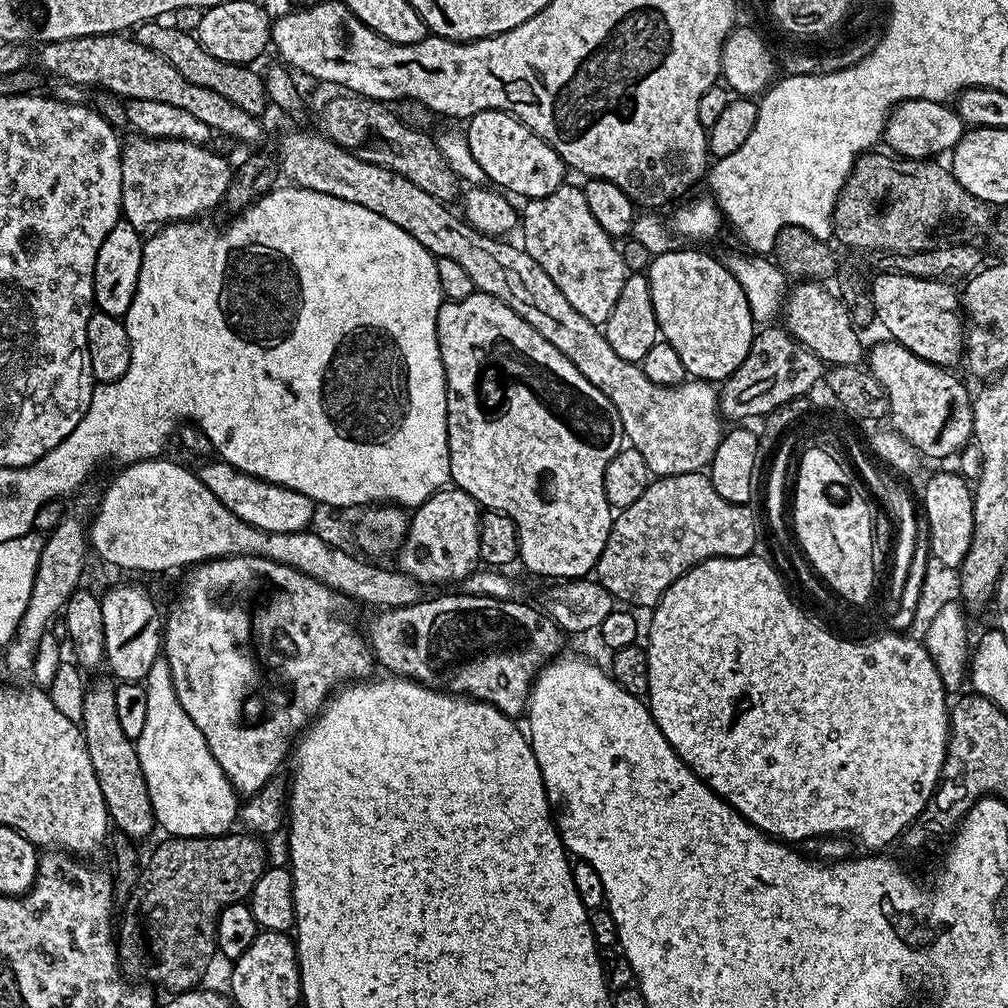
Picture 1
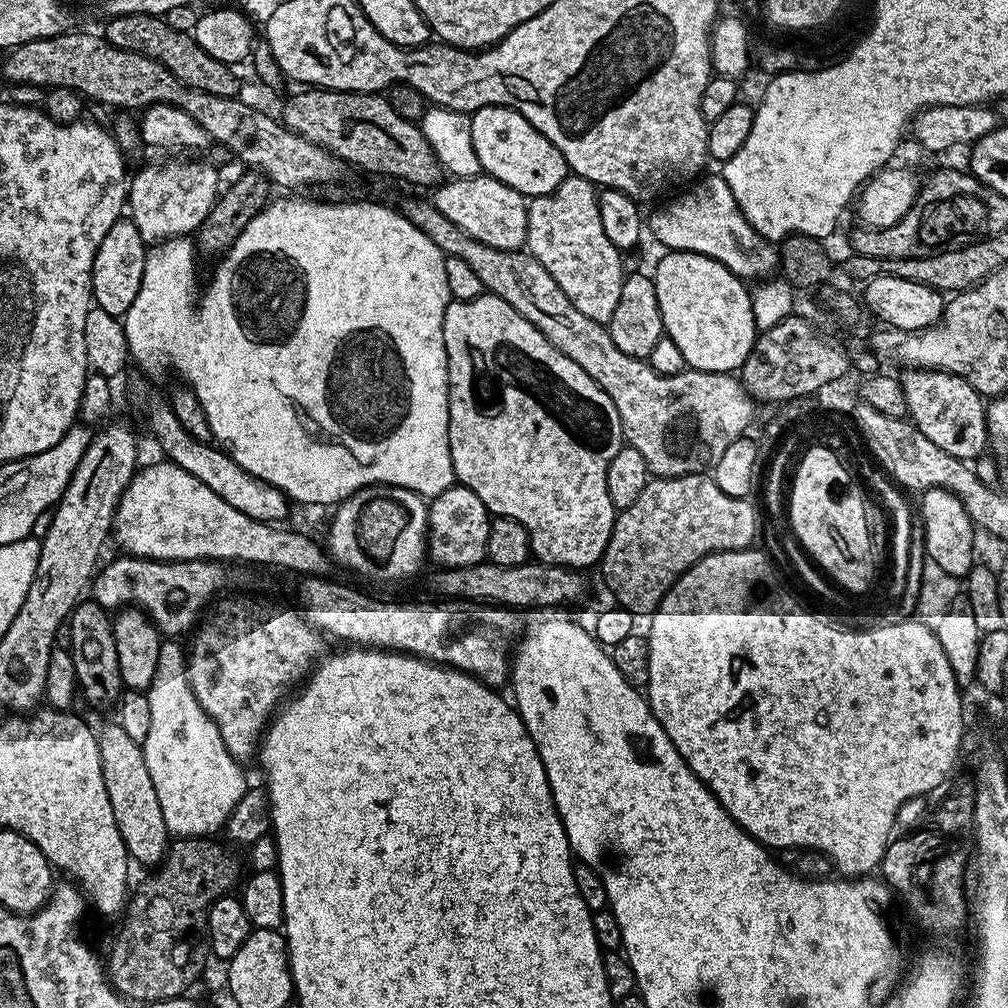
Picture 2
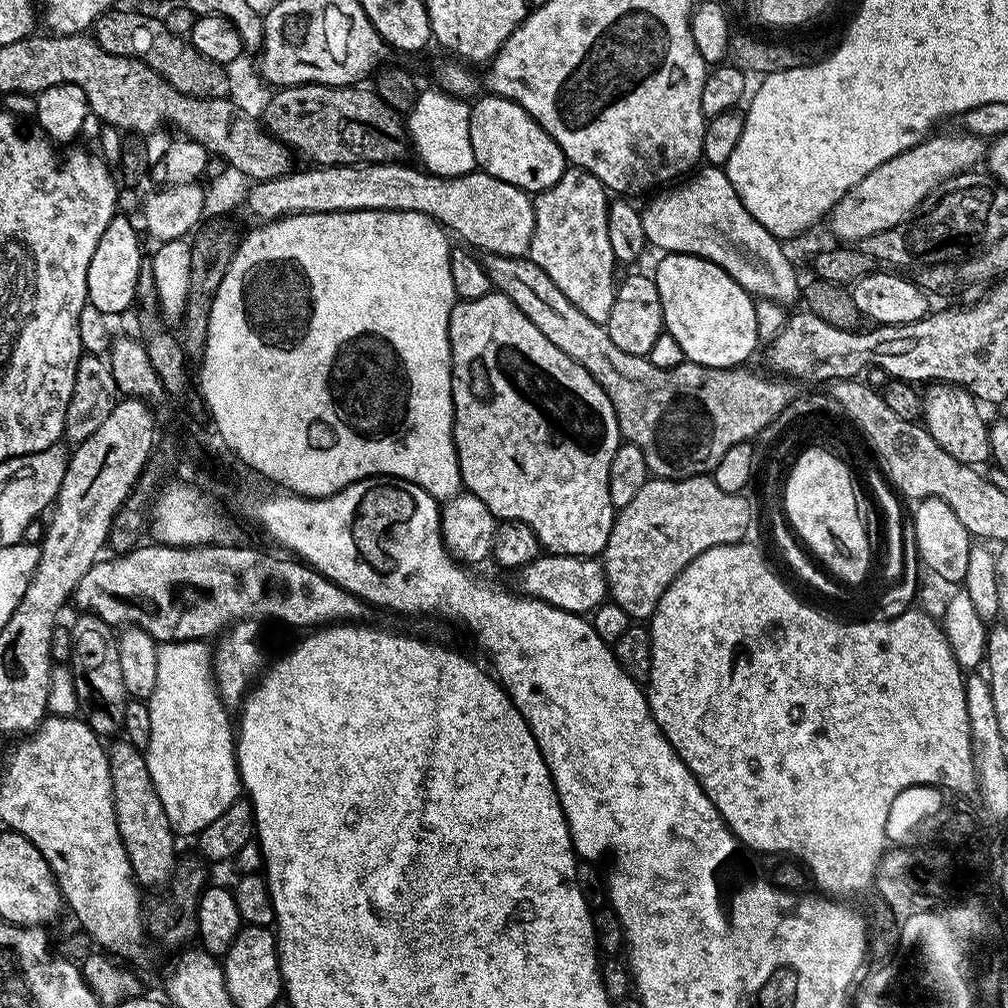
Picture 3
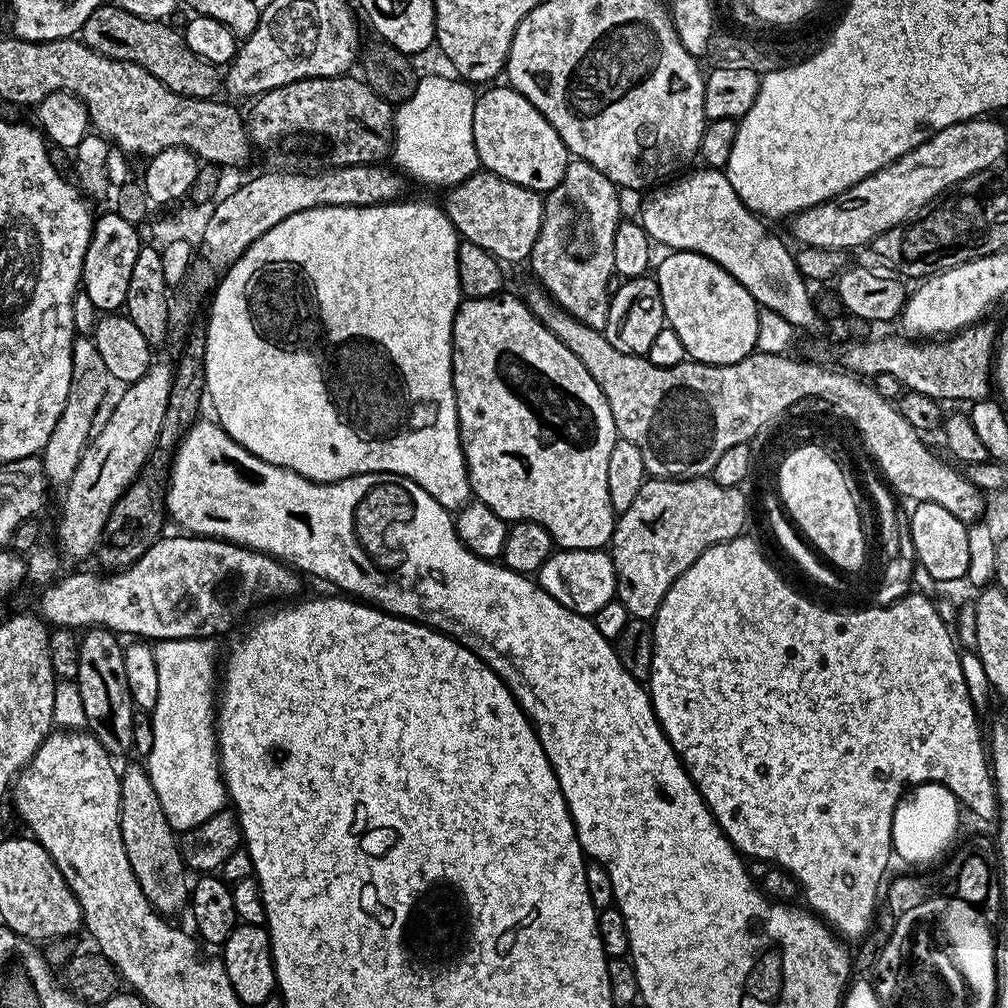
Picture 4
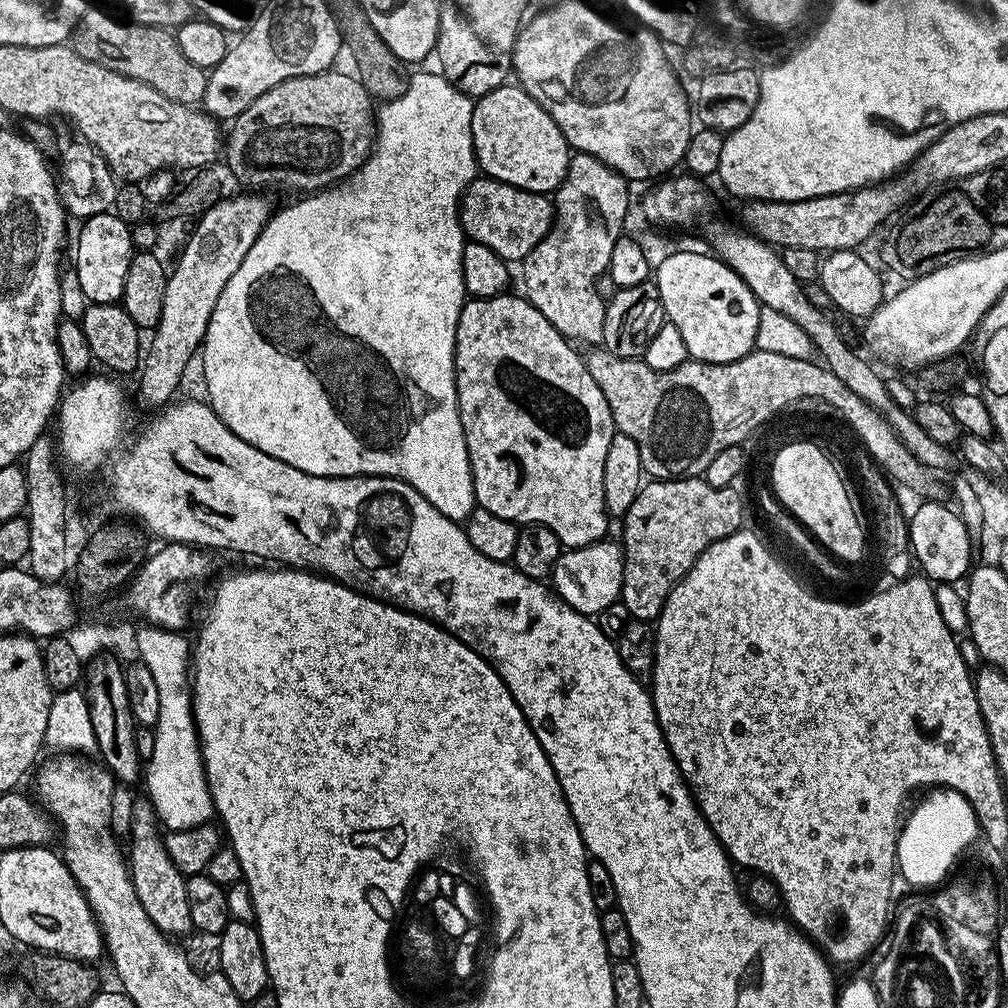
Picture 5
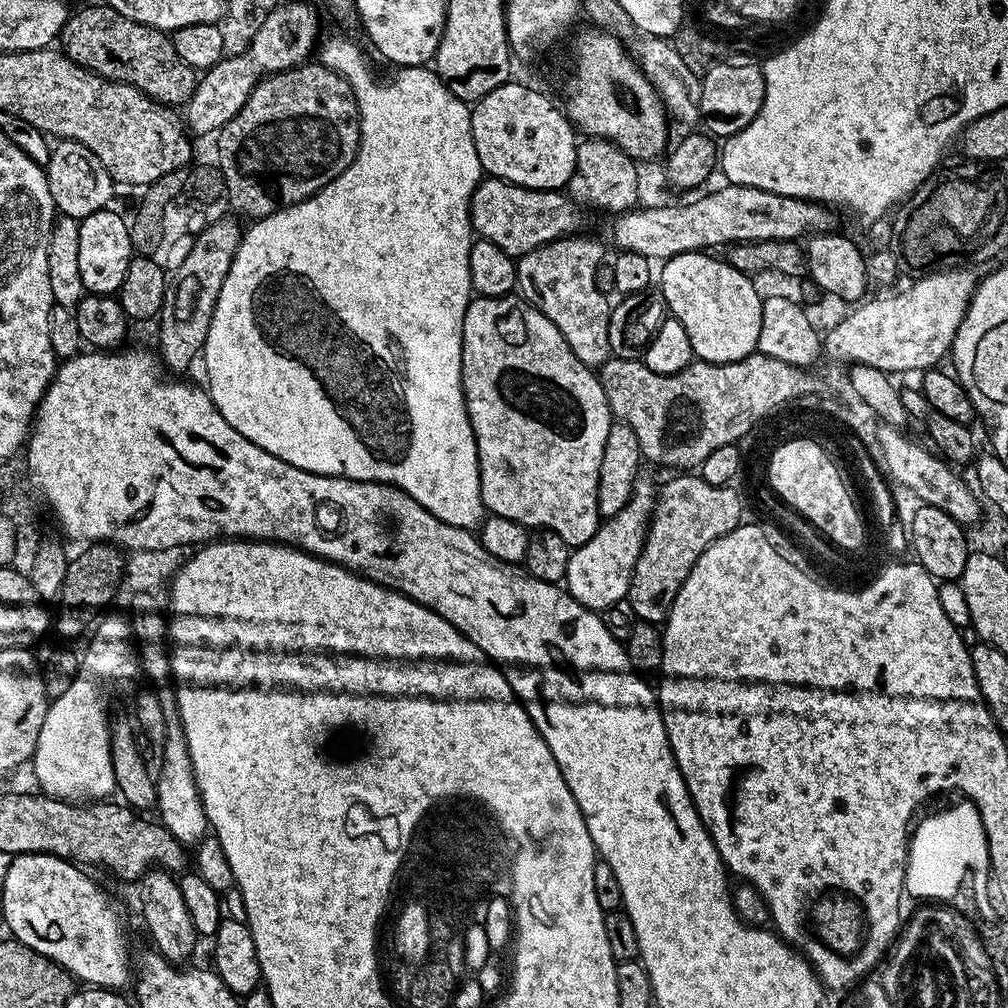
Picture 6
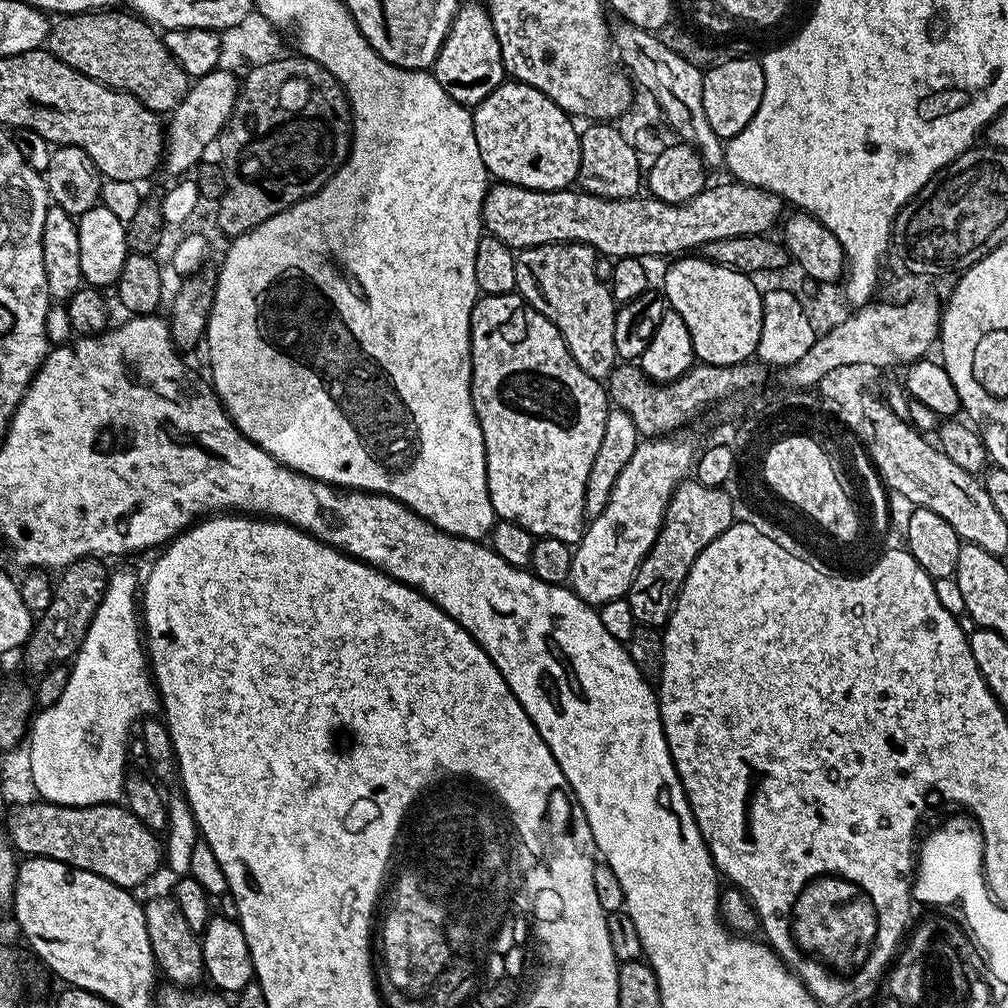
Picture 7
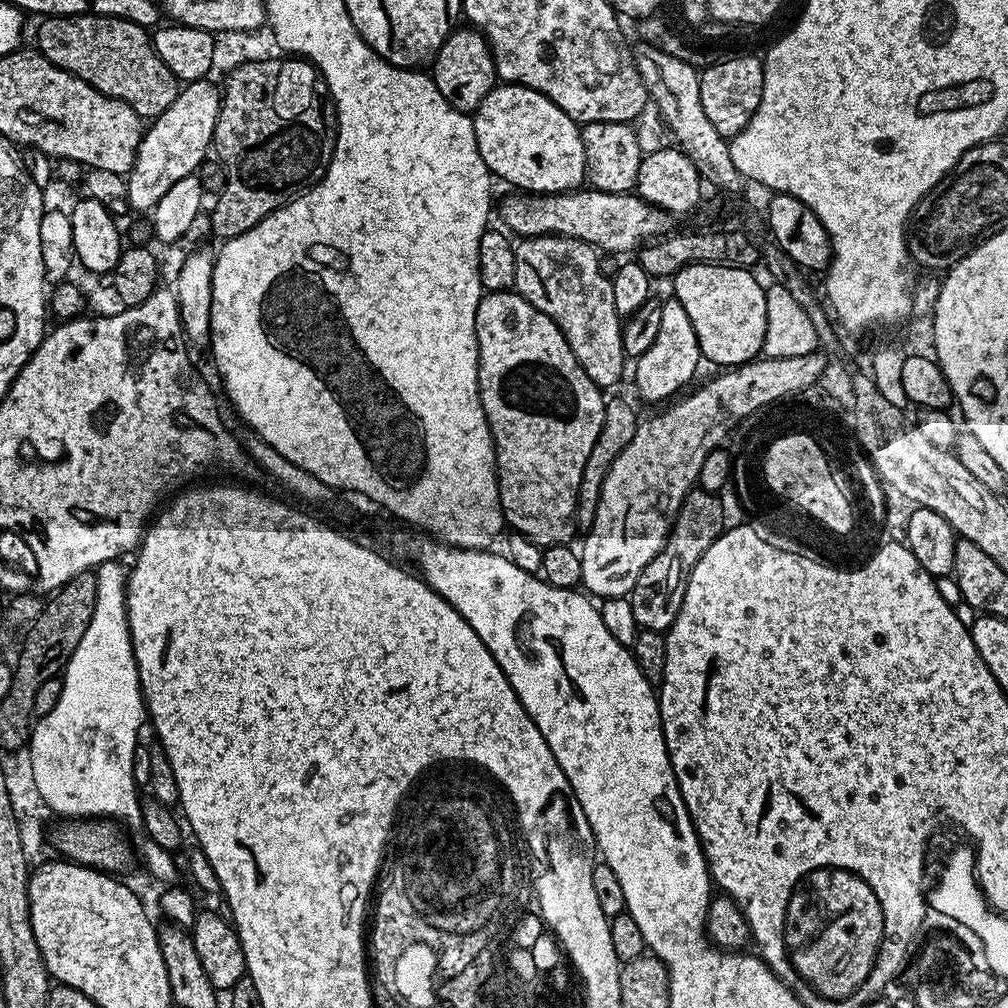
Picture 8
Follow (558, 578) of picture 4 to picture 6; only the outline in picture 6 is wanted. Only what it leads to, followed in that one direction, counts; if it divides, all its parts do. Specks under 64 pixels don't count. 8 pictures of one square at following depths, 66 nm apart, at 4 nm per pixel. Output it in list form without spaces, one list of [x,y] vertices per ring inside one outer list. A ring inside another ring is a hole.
[[[637,479],[626,506],[622,506],[616,516],[607,517],[590,542],[581,548],[571,549],[563,583],[582,606],[599,610],[627,597],[632,571],[640,557],[640,545],[648,533],[648,521],[652,519],[652,510],[656,507],[657,493],[654,488],[652,492],[651,482],[644,479]]]

